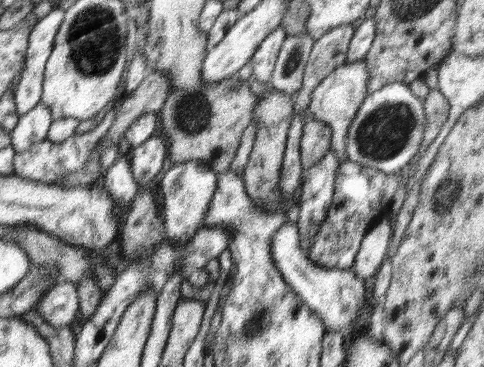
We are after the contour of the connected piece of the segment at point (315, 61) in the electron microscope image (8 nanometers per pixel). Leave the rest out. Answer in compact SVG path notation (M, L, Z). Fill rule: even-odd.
M355 20L355 23L330 29L319 39L314 40L304 69L302 87L293 98L294 115L307 114L311 90L315 89L334 69L347 62L348 45L357 25L359 23Z

